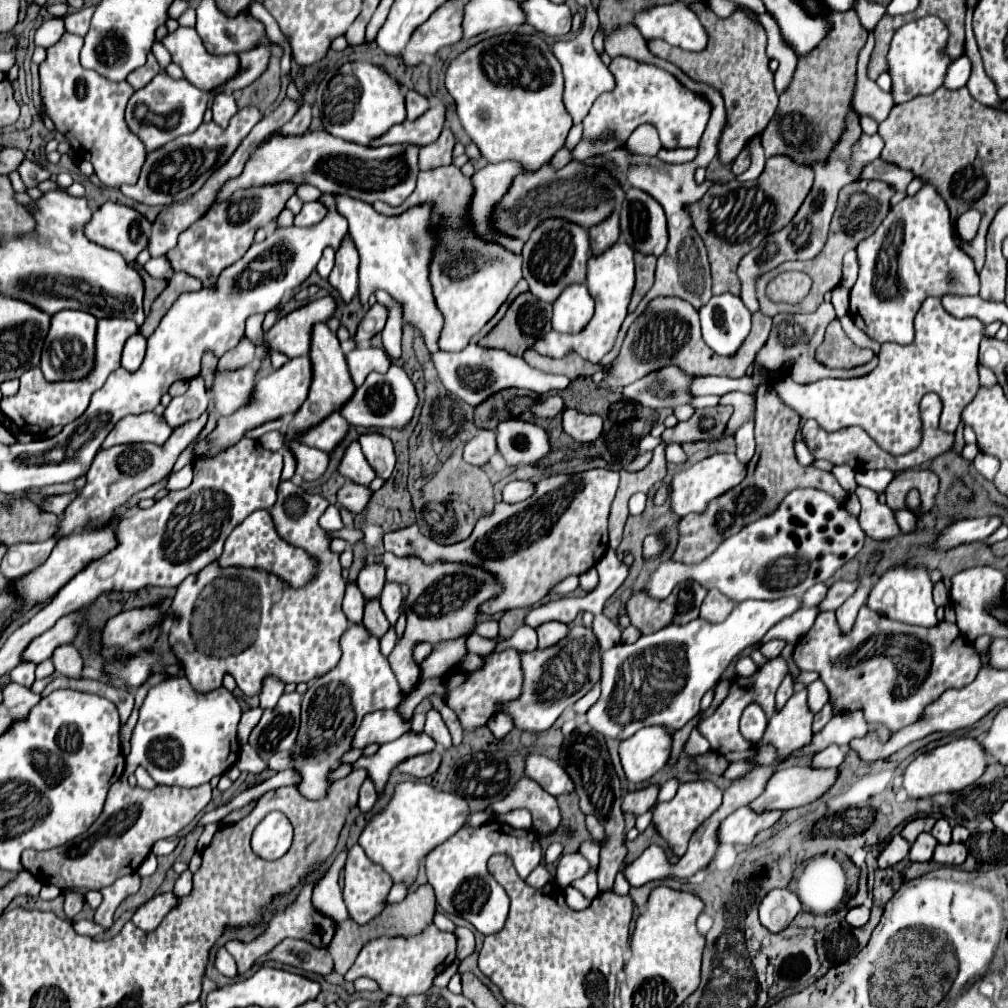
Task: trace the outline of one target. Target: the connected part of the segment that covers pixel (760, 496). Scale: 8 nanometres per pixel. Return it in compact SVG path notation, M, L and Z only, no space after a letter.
M768 382L760 386L758 394L756 394L756 456L758 462L754 464L752 470L752 462L748 464L748 476L744 482L740 482L736 488L728 490L726 494L722 494L720 498L712 500L708 510L704 514L688 514L682 518L680 522L680 542L672 554L672 558L676 562L684 562L684 564L698 564L704 558L708 558L708 554L712 554L716 550L716 546L720 546L720 542L724 542L724 538L730 538L732 534L740 532L742 526L746 526L748 522L756 522L756 518L768 516L772 514L772 510L776 510L776 506L780 506L780 502L786 498L786 494L790 490L796 488L816 488L816 490L824 490L826 494L832 494L832 498L836 498L836 502L840 502L840 506L846 504L848 500L848 492L842 490L842 486L836 482L836 478L828 472L822 472L818 468L802 468L800 462L796 462L796 452L794 452L794 440L796 434L800 432L800 416L792 412L792 408L784 406L784 402L780 402L780 396L776 394L776 390L768 388Z

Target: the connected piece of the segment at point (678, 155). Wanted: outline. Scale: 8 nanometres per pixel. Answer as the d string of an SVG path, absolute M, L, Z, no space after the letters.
M662 148L658 152L658 156L662 158L662 162L682 164L682 162L690 162L696 156L696 148L676 148L671 150Z

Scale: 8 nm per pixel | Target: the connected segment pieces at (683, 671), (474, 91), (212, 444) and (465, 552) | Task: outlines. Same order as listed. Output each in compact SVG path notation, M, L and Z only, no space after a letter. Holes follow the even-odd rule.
M796 596L776 602L746 600L736 604L722 624L698 618L684 626L672 624L654 634L640 636L634 644L616 644L602 654L602 696L586 712L586 722L606 738L616 740L626 740L652 724L680 730L700 714L702 696L718 684L734 656L748 646L756 646L772 626L796 610L800 610L800 598ZM630 662L636 662L634 672L642 672L640 684L632 682Z
M502 34L468 48L448 66L446 88L456 100L456 112L466 134L480 148L488 162L514 160L520 162L528 174L532 174L546 166L552 156L566 144L572 118L564 108L562 70L554 54L548 50L544 38L538 34Z
M308 356L292 358L280 370L274 370L272 374L262 376L258 380L258 384L256 384L254 394L252 394L252 402L248 406L240 408L238 412L234 412L232 416L220 418L216 430L204 442L200 442L196 446L196 452L194 452L196 458L198 456L214 456L220 450L236 444L244 436L246 430L256 428L256 426L260 426L264 422L270 422L270 420L278 420L278 418L286 416L286 414L294 414L304 404L304 400L308 398L310 382L312 382L312 362L310 362Z
M596 468L596 470L582 472L582 474L572 474L572 476L566 476L566 474L550 476L550 478L544 478L544 480L540 480L540 482L536 484L536 490L534 490L534 494L532 494L528 500L518 502L518 504L504 504L504 502L498 502L498 504L494 506L492 514L482 516L482 518L476 522L474 532L472 532L466 540L462 540L462 542L456 542L456 544L450 544L450 546L436 544L432 538L420 534L418 526L414 524L414 526L408 526L408 528L402 528L402 530L396 530L396 532L386 534L386 536L384 536L384 548L386 548L386 552L392 552L392 554L398 556L398 558L408 558L408 554L416 554L416 558L420 558L422 562L436 562L436 560L438 560L438 562L464 562L464 564L470 564L470 566L480 566L482 570L486 570L488 574L492 574L492 576L496 578L496 582L500 584L500 592L498 592L496 596L492 596L488 602L482 602L482 604L480 604L480 612L482 612L482 614L494 616L494 614L498 614L498 612L506 612L506 610L512 610L512 608L532 608L536 602L540 602L540 600L548 594L548 590L550 590L556 582L560 582L560 580L564 580L564 578L568 578L568 576L572 576L572 574L580 576L580 574L588 572L588 570L604 556L604 552L606 552L606 548L608 548L608 510L610 510L610 504L612 504L612 500L614 500L616 488L618 488L618 472L610 472L610 470L604 470L604 468Z

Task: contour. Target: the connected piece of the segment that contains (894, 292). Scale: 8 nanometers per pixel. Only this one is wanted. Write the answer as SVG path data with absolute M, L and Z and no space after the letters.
M922 186L914 196L890 208L878 230L862 240L858 252L858 280L850 290L850 316L878 344L910 344L914 316L928 296L976 296L980 282L974 264L956 244L950 212L934 186Z

